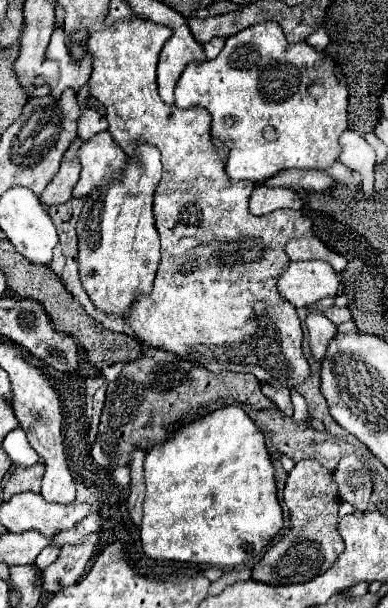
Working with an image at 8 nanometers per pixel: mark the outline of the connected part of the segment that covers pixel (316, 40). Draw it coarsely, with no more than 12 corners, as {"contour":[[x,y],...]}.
{"contour":[[325,27],[307,37],[307,43],[323,51],[329,43]]}

